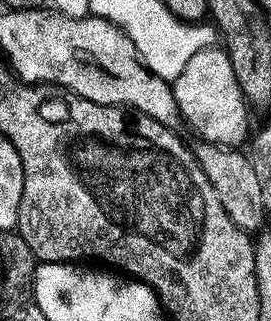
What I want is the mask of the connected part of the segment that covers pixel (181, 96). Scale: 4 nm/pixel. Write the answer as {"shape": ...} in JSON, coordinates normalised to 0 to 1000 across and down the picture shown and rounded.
{"shape":[[[793,143],[723,168],[708,193],[664,231],[657,249],[638,252],[642,302],[657,321],[657,343],[668,371],[686,374],[686,386],[764,449],[797,449],[852,467],[878,467],[897,458],[893,445],[919,439],[930,424],[923,411],[923,349],[915,315],[900,290],[886,280],[886,255],[871,255],[871,218],[856,206],[849,174],[815,146]]]}

